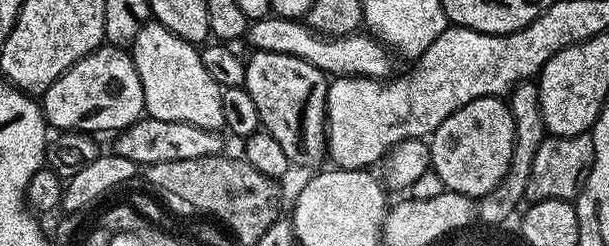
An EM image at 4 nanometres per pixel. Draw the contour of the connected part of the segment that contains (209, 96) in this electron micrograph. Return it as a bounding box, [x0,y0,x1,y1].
[130,22,224,132]

